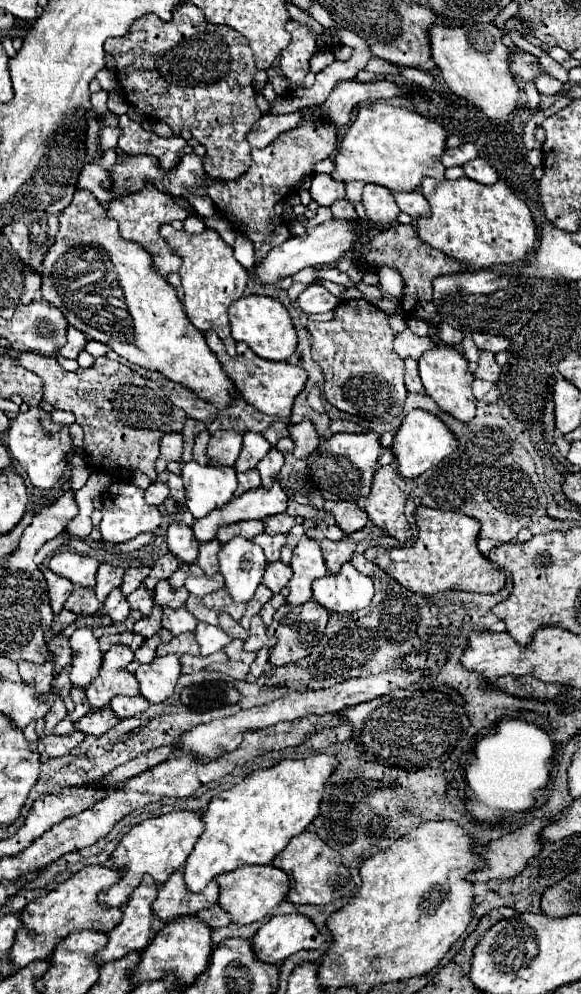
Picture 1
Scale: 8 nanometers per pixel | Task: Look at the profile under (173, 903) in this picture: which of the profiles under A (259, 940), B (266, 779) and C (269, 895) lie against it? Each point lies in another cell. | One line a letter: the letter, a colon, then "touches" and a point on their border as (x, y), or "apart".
A: apart
B: touches (192, 891)
C: touches (218, 889)

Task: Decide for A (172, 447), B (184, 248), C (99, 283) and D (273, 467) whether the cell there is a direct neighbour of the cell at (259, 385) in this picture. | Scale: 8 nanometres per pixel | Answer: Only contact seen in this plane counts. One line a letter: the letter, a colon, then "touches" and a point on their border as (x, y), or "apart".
A: apart
B: touches (223, 343)
C: touches (220, 363)
D: apart

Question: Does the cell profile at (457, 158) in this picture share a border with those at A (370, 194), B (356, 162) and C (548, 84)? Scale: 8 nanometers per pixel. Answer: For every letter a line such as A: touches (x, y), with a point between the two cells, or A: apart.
A: apart
B: touches (441, 160)
C: apart

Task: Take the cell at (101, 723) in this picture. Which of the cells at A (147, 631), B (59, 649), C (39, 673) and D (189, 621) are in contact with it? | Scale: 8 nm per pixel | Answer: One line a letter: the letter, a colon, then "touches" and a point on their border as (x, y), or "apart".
A: apart
B: apart
C: apart
D: apart

